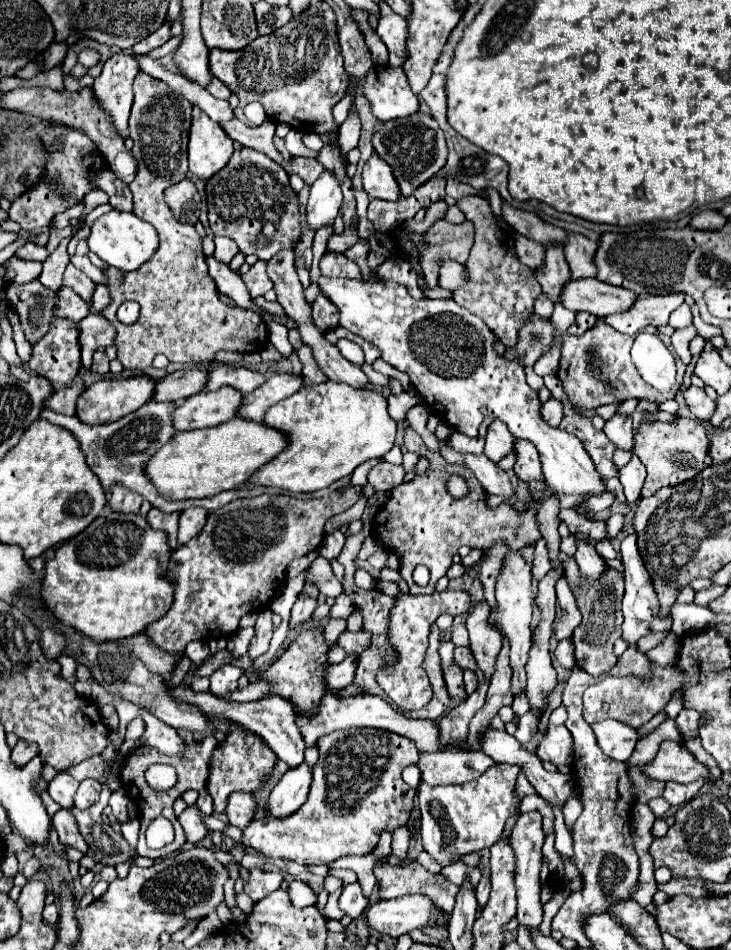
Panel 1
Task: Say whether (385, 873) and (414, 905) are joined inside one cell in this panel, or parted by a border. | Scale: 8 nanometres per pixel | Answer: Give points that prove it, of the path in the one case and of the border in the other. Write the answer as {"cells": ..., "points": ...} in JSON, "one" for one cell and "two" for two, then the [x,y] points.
{"cells":"two","points":[[381,899],[391,900],[407,895],[424,895],[427,896],[427,899],[431,900],[431,903],[434,903],[435,909],[448,920]]}

